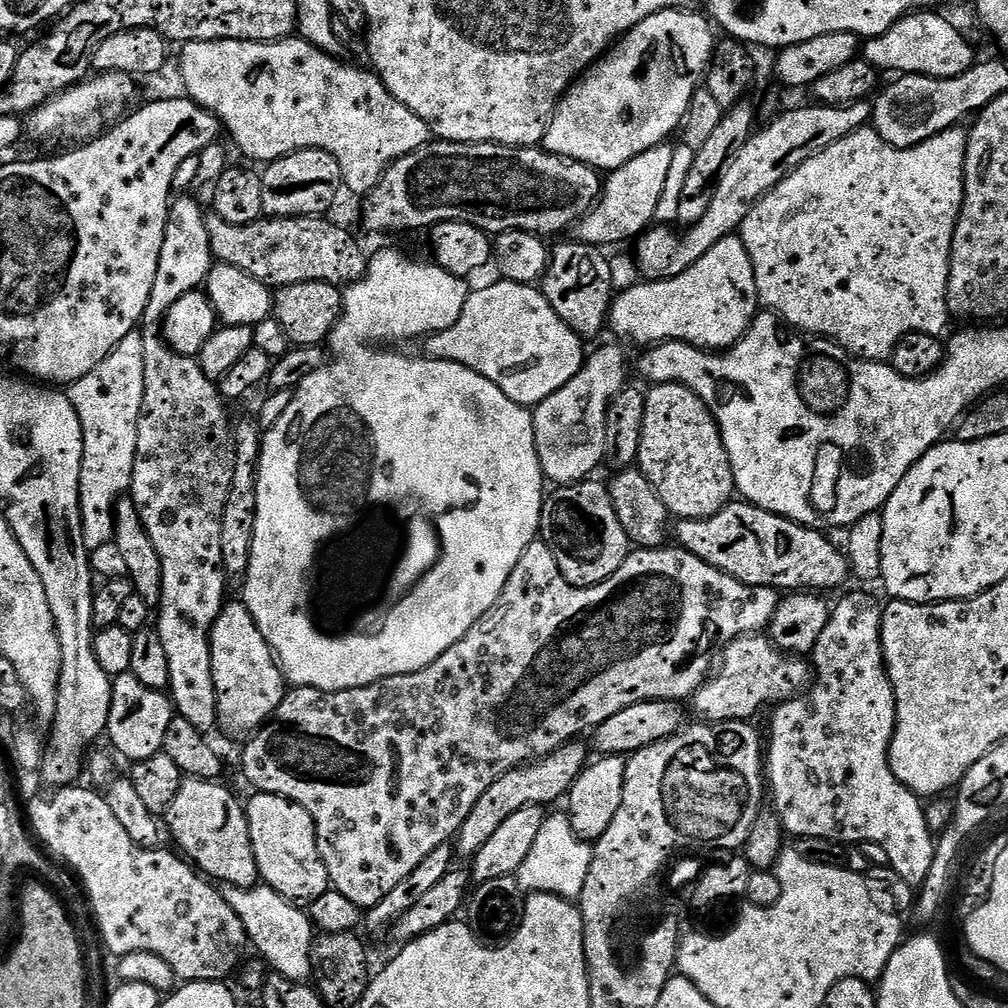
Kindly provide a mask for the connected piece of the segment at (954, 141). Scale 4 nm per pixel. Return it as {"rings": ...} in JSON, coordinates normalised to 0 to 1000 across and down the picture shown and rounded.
{"rings":[[[858,125],[850,131],[845,131],[839,137],[819,145],[808,157],[796,161],[768,188],[759,192],[746,205],[744,212],[740,212],[734,221],[732,233],[744,252],[748,264],[748,278],[752,284],[754,302],[763,310],[769,310],[779,321],[798,331],[805,331],[810,335],[826,337],[835,343],[844,353],[852,357],[880,358],[891,339],[896,333],[904,329],[915,329],[923,333],[932,334],[933,328],[942,318],[940,309],[940,273],[942,272],[942,252],[944,251],[944,237],[952,209],[956,203],[956,170],[958,169],[958,147],[960,133],[955,126],[939,127],[935,133],[923,137],[906,147],[888,147],[879,142],[868,127]]]}

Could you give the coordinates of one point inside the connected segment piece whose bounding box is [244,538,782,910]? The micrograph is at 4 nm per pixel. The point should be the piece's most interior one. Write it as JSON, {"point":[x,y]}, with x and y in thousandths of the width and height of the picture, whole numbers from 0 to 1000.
{"point":[386,765]}

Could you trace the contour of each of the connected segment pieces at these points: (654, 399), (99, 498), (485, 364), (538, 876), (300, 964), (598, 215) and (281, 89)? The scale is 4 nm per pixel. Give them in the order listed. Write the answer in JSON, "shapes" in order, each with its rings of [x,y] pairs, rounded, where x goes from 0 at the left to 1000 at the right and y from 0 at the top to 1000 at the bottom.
{"shapes":[[[[649,381],[642,386],[633,463],[664,509],[675,516],[712,510],[730,488],[714,424],[700,399],[680,381]]],[[[138,328],[125,331],[121,339],[85,375],[66,386],[83,428],[83,449],[79,471],[79,509],[83,537],[88,546],[112,539],[113,505],[130,485],[133,454],[137,442],[137,415],[141,407],[143,360],[142,332]]],[[[499,276],[493,279],[473,290],[465,289],[454,319],[424,334],[420,352],[427,357],[445,357],[462,363],[490,379],[502,395],[527,406],[546,395],[550,387],[558,387],[577,367],[580,338],[554,315],[535,285]]],[[[556,804],[541,809],[538,823],[534,823],[534,832],[522,850],[522,855],[513,863],[511,870],[514,879],[522,887],[541,885],[556,889],[560,893],[574,894],[579,878],[579,869],[585,867],[588,838],[569,827],[569,819],[565,819],[563,805]]],[[[265,879],[252,881],[221,882],[224,895],[228,895],[228,903],[240,911],[240,919],[246,928],[247,938],[255,940],[257,951],[273,967],[288,970],[301,976],[310,972],[310,938],[312,922],[310,912],[299,898],[290,896],[280,887]]],[[[660,141],[625,157],[625,161],[621,161],[616,167],[606,168],[598,180],[591,203],[569,224],[570,241],[598,247],[599,242],[615,242],[618,238],[630,239],[648,225],[669,151],[668,144]]],[[[297,38],[265,40],[264,42],[256,42],[255,40],[188,40],[180,48],[183,49],[179,52],[179,75],[183,78],[184,89],[187,90],[184,91],[186,98],[190,99],[197,107],[202,107],[213,113],[218,118],[224,135],[227,135],[238,146],[240,154],[247,155],[250,159],[269,161],[305,147],[323,149],[323,153],[332,157],[339,169],[341,187],[344,189],[354,190],[354,195],[360,196],[365,193],[367,188],[371,188],[371,185],[375,185],[379,173],[391,160],[411,149],[420,147],[422,143],[426,142],[427,132],[423,121],[419,121],[419,117],[415,117],[415,113],[411,113],[411,109],[399,105],[399,101],[395,101],[395,97],[391,97],[391,93],[387,93],[387,89],[383,89],[383,85],[372,70],[360,71],[359,68],[352,67],[349,63],[337,63],[341,62],[332,56],[323,55],[319,50],[315,50],[303,40]]]]}

